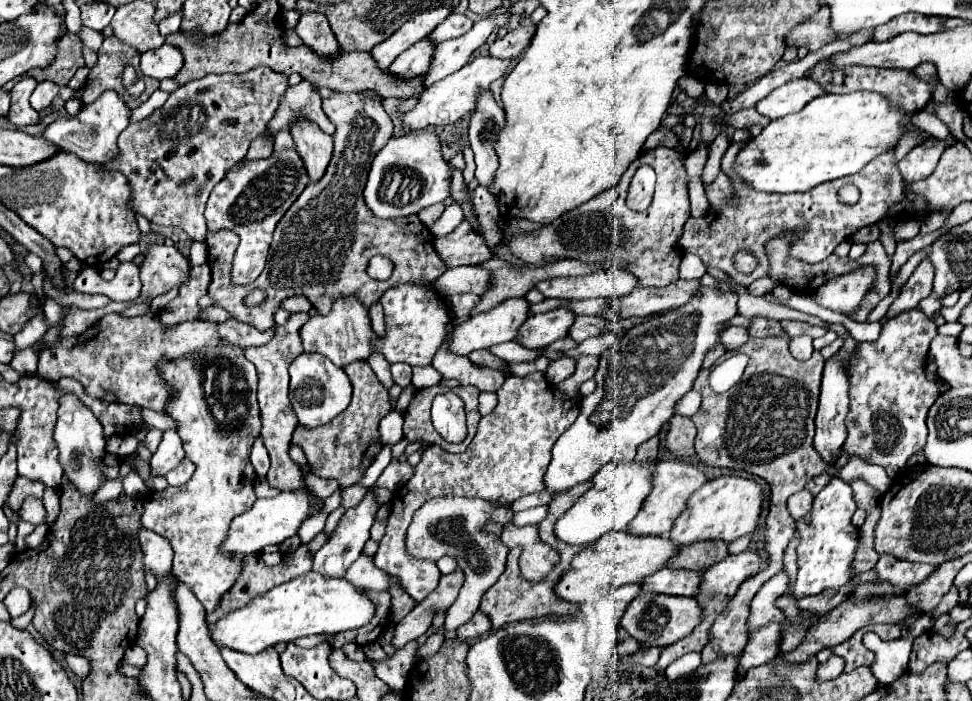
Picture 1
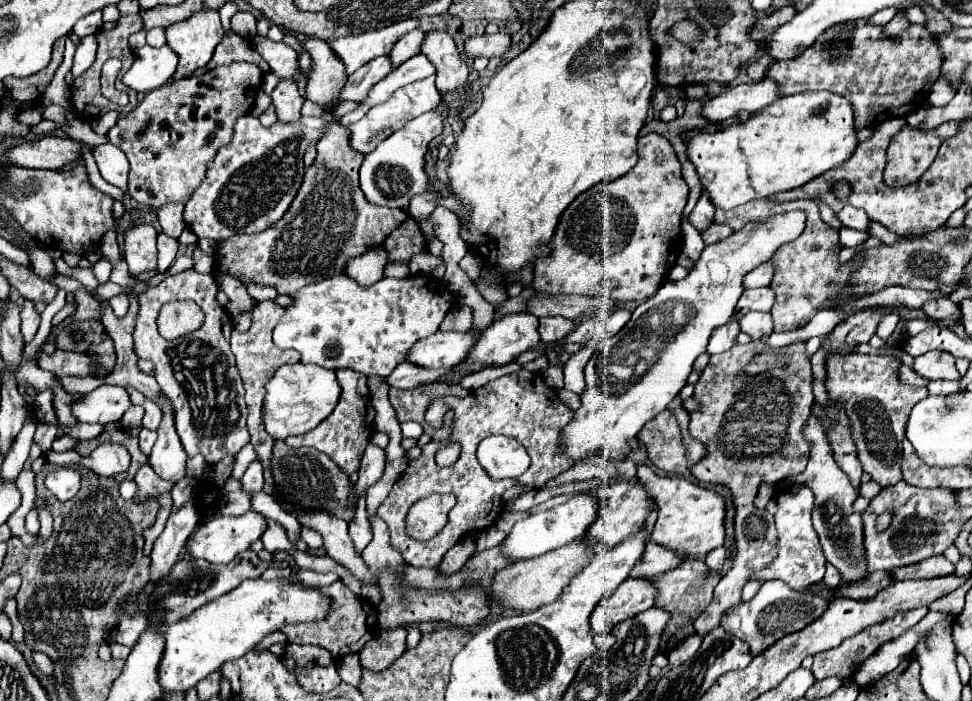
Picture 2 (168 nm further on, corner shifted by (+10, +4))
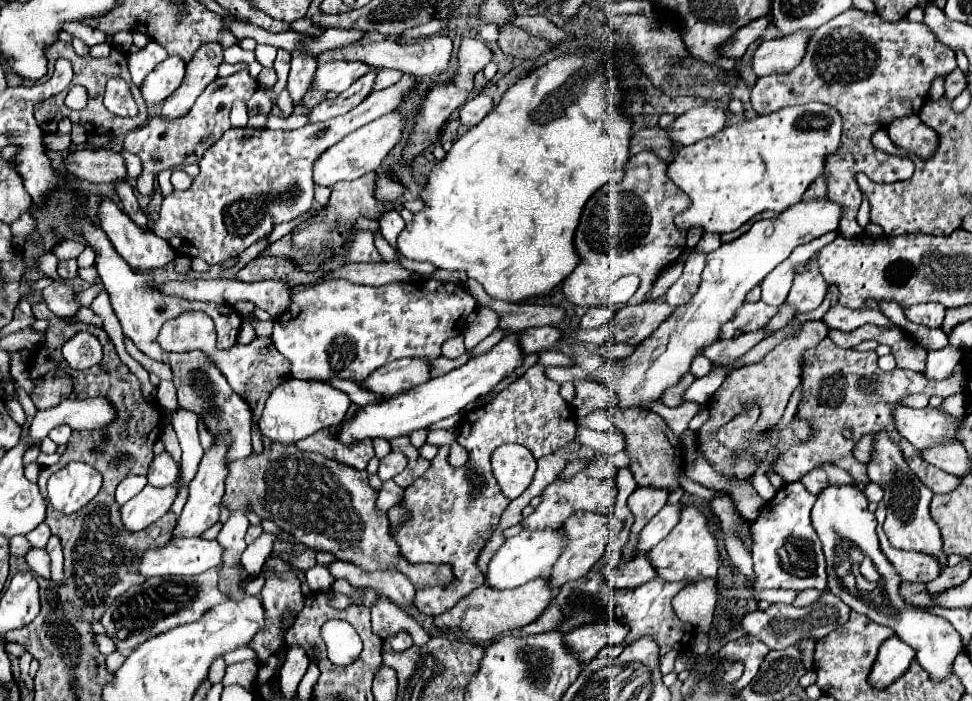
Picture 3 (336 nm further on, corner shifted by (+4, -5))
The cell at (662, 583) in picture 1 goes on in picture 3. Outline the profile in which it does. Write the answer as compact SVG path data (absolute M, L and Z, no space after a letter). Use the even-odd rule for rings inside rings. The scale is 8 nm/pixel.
M600 621L596 625L582 625L580 629L572 629L564 641L578 653L584 663L590 663L598 651L612 639L618 639L620 633L628 635L628 629L624 629L620 621Z

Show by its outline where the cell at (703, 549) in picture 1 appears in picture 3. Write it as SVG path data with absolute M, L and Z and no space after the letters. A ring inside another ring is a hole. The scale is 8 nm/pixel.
M636 557L636 561L630 561L622 567L608 567L606 569L606 581L614 589L632 589L636 585L642 585L648 579L656 577L656 569L648 561L648 557Z

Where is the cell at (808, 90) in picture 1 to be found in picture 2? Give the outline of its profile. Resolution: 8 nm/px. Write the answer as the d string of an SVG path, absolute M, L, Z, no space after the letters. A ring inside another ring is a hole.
M762 80L758 84L740 84L704 102L700 114L708 124L722 124L730 120L730 116L736 116L740 110L756 114L774 100L778 100L778 86L770 80Z

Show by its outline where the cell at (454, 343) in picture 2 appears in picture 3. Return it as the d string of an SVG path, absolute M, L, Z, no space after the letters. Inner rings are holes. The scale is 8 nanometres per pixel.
M414 357L414 359L398 359L376 369L360 385L368 387L370 391L382 397L394 397L428 381L430 377L432 377L432 363Z

